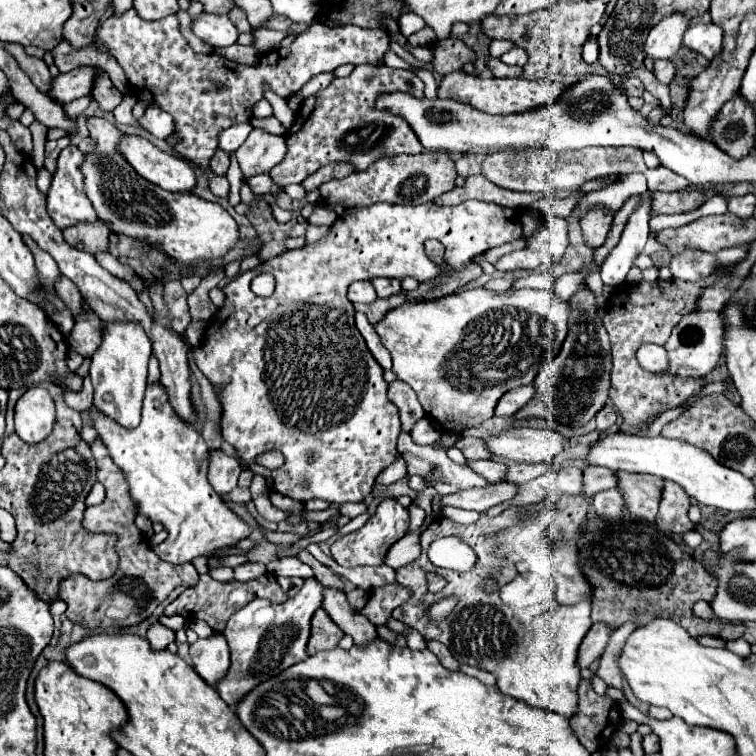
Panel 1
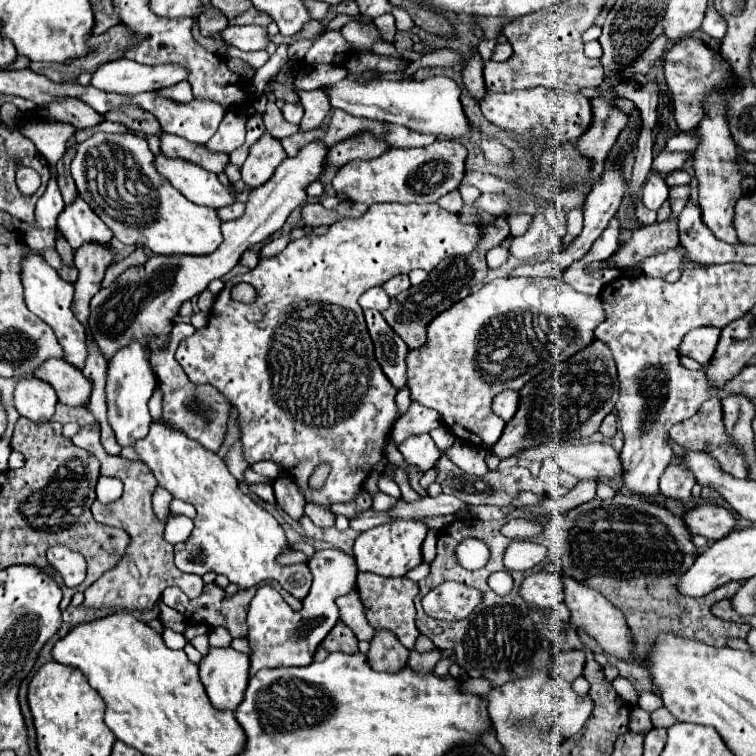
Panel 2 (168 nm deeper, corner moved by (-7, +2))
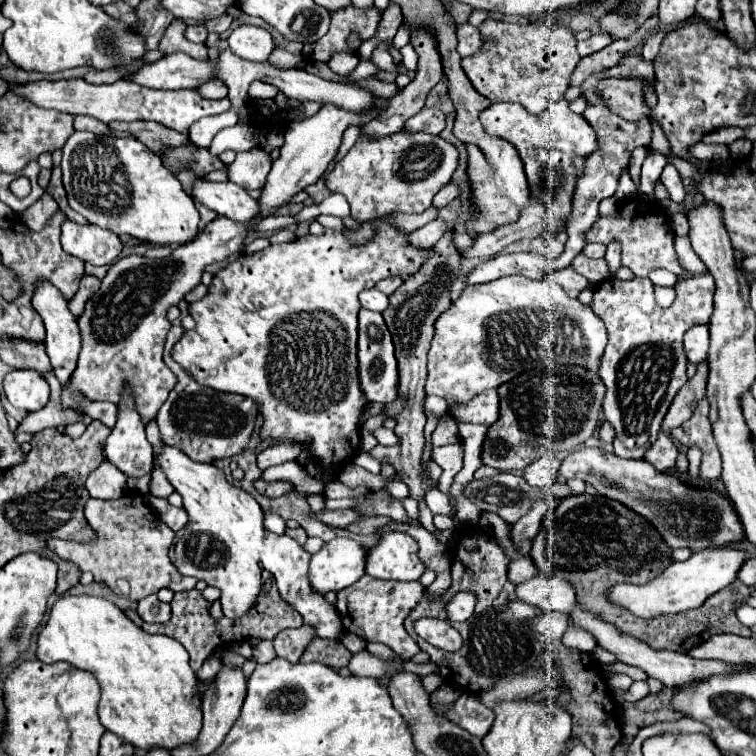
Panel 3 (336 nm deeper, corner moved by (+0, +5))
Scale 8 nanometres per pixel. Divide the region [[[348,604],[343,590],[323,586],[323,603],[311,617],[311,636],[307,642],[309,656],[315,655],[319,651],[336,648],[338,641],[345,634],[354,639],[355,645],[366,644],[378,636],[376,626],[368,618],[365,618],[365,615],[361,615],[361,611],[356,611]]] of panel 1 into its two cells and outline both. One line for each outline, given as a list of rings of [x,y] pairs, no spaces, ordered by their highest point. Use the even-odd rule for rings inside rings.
[[[323,586],[321,609],[328,613],[344,634],[354,639],[355,645],[371,642],[378,636],[376,626],[365,615],[361,615],[361,611],[356,611],[348,604],[343,590]]]
[[[318,608],[315,615],[311,617],[311,636],[307,642],[307,653],[312,656],[319,651],[332,650],[344,635],[338,624],[330,619],[328,613]]]

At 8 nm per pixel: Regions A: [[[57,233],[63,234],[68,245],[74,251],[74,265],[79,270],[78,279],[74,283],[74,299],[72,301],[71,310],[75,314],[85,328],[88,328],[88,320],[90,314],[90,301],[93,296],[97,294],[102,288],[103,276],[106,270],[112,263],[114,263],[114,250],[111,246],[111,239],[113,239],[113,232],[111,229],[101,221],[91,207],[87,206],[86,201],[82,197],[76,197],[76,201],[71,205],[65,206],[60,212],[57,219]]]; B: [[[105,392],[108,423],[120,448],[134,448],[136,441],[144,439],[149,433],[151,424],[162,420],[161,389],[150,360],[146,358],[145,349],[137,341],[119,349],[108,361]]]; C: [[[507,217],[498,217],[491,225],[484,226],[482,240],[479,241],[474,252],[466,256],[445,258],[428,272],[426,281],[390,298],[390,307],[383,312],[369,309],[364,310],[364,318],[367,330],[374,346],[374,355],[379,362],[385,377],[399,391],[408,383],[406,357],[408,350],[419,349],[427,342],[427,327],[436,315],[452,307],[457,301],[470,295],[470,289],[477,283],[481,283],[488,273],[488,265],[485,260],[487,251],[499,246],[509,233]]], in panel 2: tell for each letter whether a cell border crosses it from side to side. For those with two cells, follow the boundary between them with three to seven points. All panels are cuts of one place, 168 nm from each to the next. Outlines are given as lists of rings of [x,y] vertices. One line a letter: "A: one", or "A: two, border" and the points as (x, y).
A: two, border (109, 244), (87, 242), (74, 251)
B: two, border (157, 385), (147, 401), (147, 408), (152, 422)
C: two, border (381, 312), (380, 314), (384, 320), (408, 349)

